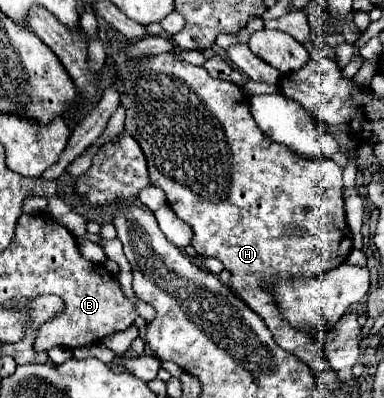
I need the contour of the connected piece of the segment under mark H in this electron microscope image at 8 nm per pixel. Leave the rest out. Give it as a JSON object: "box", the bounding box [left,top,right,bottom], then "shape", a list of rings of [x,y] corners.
{"box":[107,30,353,364],"shape":[[[107,30],[107,40],[111,44],[111,58],[115,60],[111,80],[115,82],[127,112],[125,130],[139,142],[147,158],[151,184],[167,194],[173,212],[193,228],[195,236],[191,246],[195,252],[223,262],[231,272],[231,288],[265,320],[275,342],[283,350],[307,364],[325,358],[325,338],[317,338],[323,332],[323,326],[315,326],[315,330],[307,332],[285,322],[269,288],[277,280],[315,278],[337,268],[349,256],[353,234],[343,212],[343,168],[331,158],[299,158],[299,154],[291,154],[287,146],[271,142],[255,124],[249,110],[249,98],[245,98],[237,84],[215,80],[203,66],[193,66],[173,52],[167,56],[131,58],[129,62],[117,34]]]}

